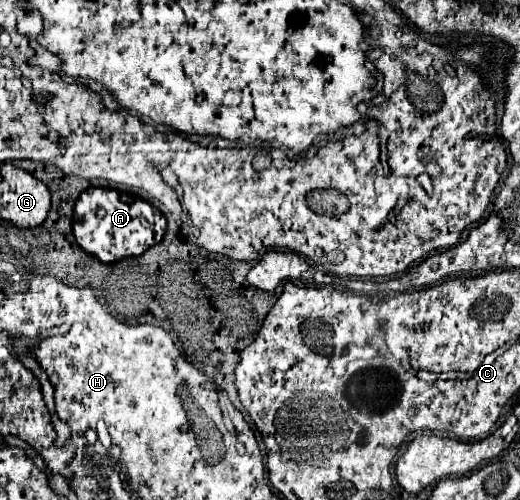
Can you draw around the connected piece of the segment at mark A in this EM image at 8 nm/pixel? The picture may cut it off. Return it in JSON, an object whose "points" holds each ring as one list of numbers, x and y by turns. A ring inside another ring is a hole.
{"points":[[90,187,74,205,72,229,80,249,102,263,114,263,124,257,138,257,152,245,160,243,166,233,166,219,156,207,136,195,120,193,116,189]]}

